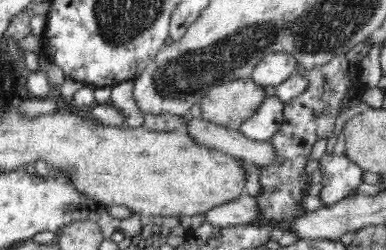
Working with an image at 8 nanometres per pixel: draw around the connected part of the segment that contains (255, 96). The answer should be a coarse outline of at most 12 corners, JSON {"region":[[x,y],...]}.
{"region":[[252,77],[212,86],[202,117],[238,129],[256,113],[264,87]]}

